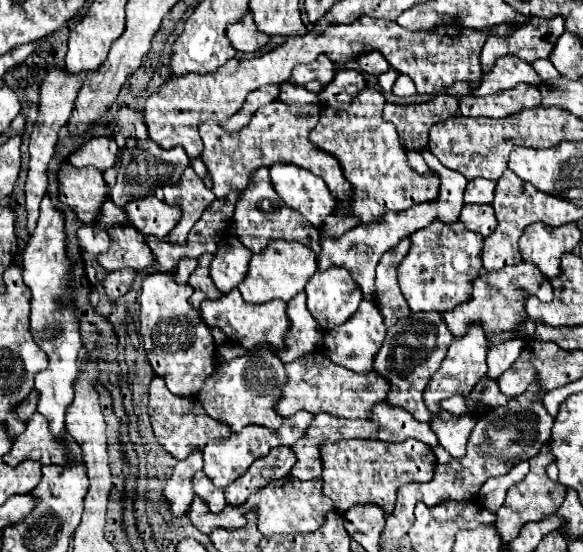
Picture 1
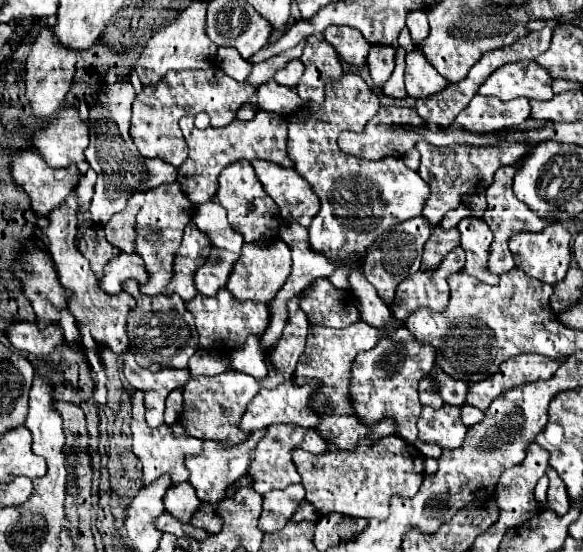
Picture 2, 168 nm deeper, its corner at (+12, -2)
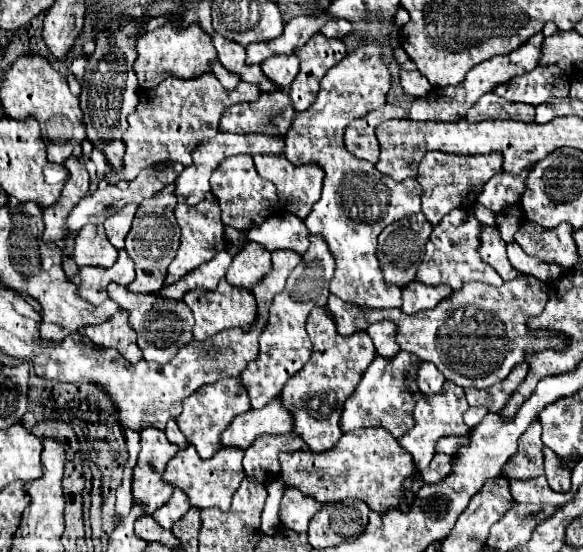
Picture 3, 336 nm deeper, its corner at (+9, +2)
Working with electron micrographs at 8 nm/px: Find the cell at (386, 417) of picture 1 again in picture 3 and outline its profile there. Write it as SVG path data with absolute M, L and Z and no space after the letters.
M314 307L307 317L307 333L313 341L313 353L307 365L285 383L281 395L295 415L295 433L299 433L311 451L327 451L337 445L343 431L339 427L345 399L355 389L367 363L376 356L375 345L366 331L343 337L323 307Z

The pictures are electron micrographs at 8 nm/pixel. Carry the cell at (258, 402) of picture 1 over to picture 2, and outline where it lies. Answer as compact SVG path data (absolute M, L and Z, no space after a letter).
M226 371L214 377L198 377L192 379L186 385L184 391L184 411L180 415L180 425L184 427L186 435L192 435L196 439L210 439L222 443L222 447L230 447L232 443L244 441L248 435L238 429L238 423L248 407L248 403L254 399L254 395L260 391L258 381L244 373Z

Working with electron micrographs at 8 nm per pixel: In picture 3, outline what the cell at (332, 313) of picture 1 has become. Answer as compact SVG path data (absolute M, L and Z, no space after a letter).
M517 275L515 279L503 283L501 287L493 287L487 283L465 283L463 289L451 293L447 299L443 299L443 303L439 303L439 307L435 309L427 309L427 311L419 311L415 315L407 315L399 309L371 309L365 306L355 305L355 303L347 303L343 299L337 299L335 295L329 295L327 301L327 311L333 315L337 331L341 335L351 335L359 329L367 329L372 323L377 321L393 321L399 325L397 331L397 341L399 347L403 351L415 353L419 355L423 361L431 361L437 365L437 369L455 385L461 387L477 387L477 389L487 389L499 381L503 381L511 367L525 361L525 355L533 355L545 349L555 349L561 351L563 347L567 347L567 339L563 339L563 335L559 335L557 331L547 331L547 329L529 329L527 321L531 315L539 315L545 305L547 305L547 283L543 283L541 287L541 279L533 277L533 275Z

